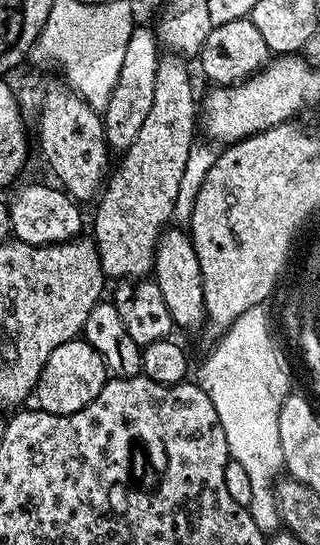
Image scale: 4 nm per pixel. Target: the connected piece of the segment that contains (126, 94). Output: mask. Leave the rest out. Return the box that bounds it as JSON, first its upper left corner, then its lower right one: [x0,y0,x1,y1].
[101,27,160,150]

